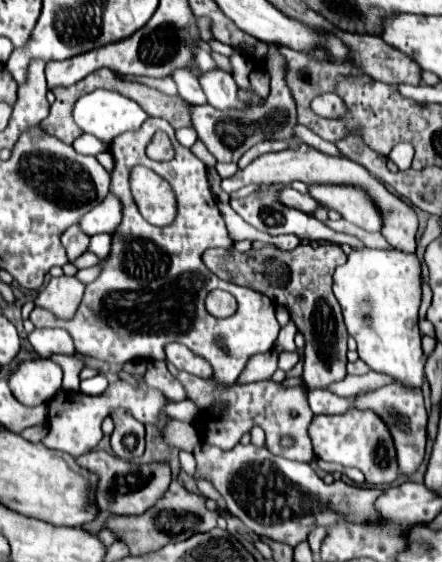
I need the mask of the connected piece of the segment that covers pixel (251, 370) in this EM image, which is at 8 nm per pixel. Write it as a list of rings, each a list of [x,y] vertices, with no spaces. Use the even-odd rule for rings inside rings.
[[[270,350],[266,354],[256,354],[248,360],[246,368],[242,370],[242,376],[238,382],[248,384],[248,382],[260,382],[260,380],[270,380],[272,374],[278,368],[278,352]]]

